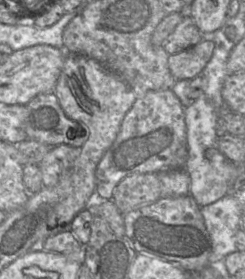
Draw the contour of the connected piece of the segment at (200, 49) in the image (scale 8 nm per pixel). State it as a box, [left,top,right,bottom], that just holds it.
[168,37,214,80]

